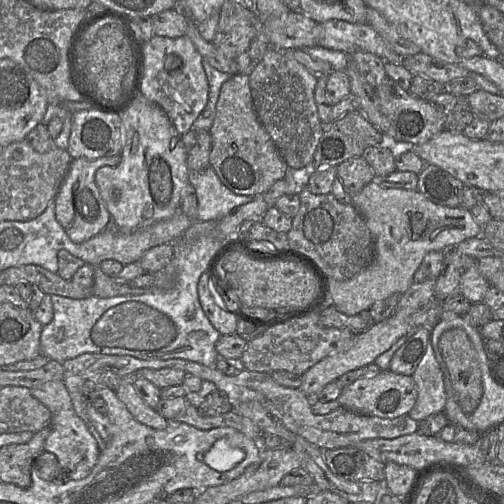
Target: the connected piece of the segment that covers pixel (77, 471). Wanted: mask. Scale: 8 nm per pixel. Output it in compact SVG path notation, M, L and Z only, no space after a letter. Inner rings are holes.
M62 410L52 415L50 433L44 442L44 452L55 455L59 464L59 473L52 483L65 484L68 481L87 477L99 458L97 441L89 432L84 421L71 410Z

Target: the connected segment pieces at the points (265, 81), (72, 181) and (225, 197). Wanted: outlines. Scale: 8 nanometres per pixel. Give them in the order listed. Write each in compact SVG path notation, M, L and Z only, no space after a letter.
M268 48L249 75L249 86L257 117L287 166L294 169L311 164L324 133L314 99L318 75L309 71L292 55L294 49Z
M120 155L101 157L94 160L76 158L72 160L67 168L64 182L56 196L55 216L72 242L83 243L89 240L105 230L111 221L111 216L95 183L95 173L100 167L116 167L120 162Z
M211 166L199 172L188 170L188 183L193 186L197 196L197 221L218 221L229 214L232 209L250 202L253 198L234 194L222 184Z

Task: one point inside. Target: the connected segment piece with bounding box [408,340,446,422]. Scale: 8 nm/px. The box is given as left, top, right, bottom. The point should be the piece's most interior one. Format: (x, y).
(431, 398)

